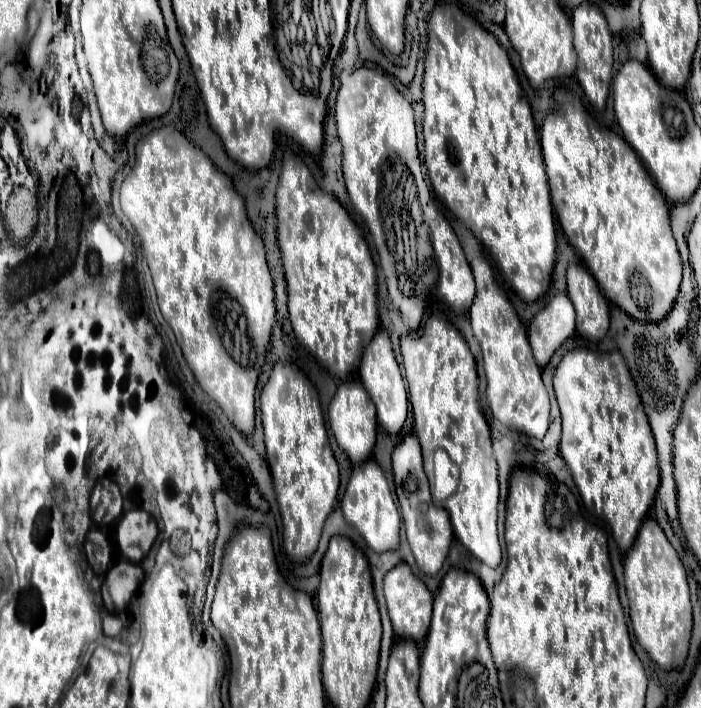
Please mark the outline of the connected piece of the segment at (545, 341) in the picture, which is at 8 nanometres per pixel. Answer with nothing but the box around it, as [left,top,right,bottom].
[529,293,575,367]

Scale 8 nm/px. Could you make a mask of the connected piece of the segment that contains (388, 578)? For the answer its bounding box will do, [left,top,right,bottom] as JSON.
[383,563,433,641]

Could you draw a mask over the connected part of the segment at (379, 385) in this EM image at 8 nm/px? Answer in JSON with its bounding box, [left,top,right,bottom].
[359,329,407,435]

